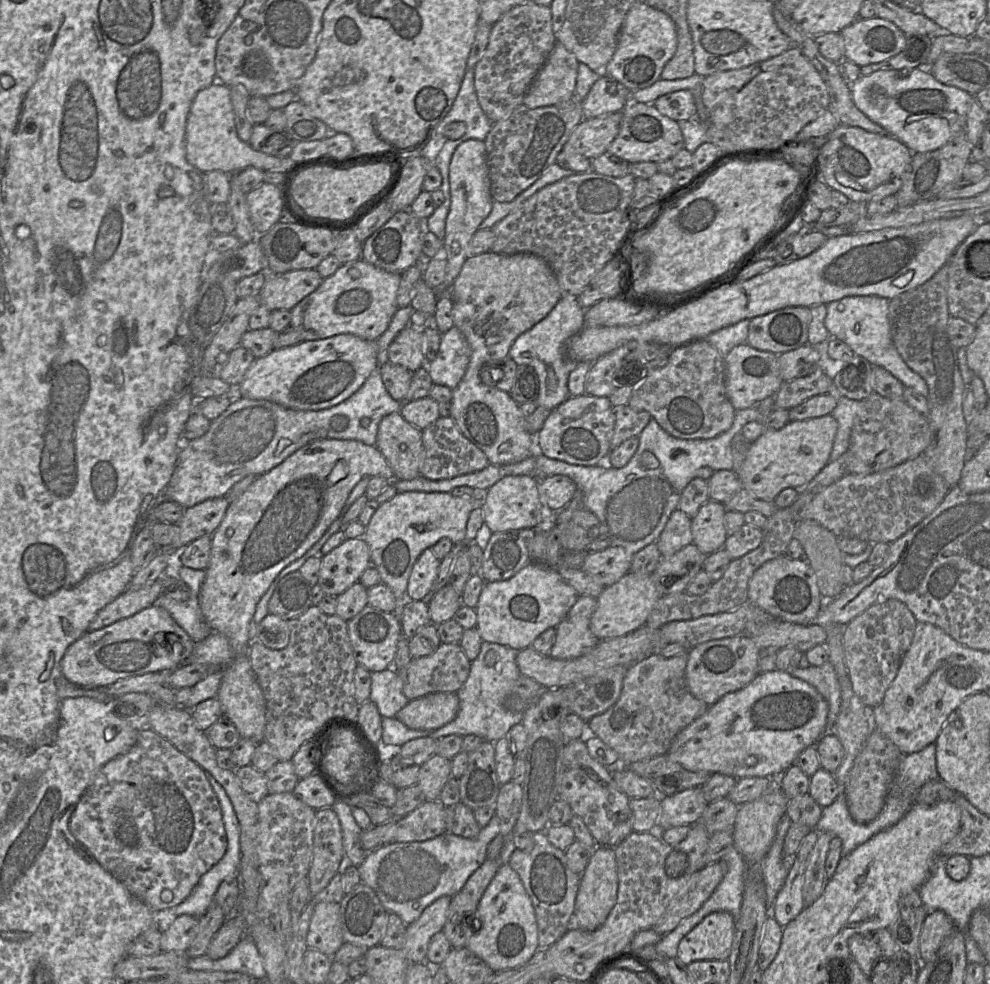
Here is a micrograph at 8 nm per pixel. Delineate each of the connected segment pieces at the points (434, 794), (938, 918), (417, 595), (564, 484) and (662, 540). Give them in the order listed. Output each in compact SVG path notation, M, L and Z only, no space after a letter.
M434 754L420 766L417 784L426 800L438 800L441 790L451 775L451 760Z
M943 911L927 913L919 937L921 963L932 961L945 938L955 929L953 921Z
M431 548L425 549L415 561L408 580L409 599L427 600L433 593L433 585L437 579L441 560Z
M552 475L538 479L544 495L544 503L553 512L558 512L567 506L577 491L576 483L565 475Z
M677 508L670 515L656 544L662 558L667 558L690 543L692 543L691 517Z

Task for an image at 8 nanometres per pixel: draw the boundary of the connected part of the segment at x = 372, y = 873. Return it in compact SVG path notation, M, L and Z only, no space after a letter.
M339 796L332 808L342 827L346 858L358 867L361 881L375 891L386 911L397 914L406 925L415 922L436 899L457 894L470 875L487 859L490 841L500 834L500 824L494 814L472 839L446 831L428 840L396 842L366 852L360 843L363 830L353 816L349 800Z

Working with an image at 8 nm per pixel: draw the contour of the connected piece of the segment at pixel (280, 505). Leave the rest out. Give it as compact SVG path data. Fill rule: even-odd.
M319 439L297 450L281 464L257 477L248 489L231 502L220 526L212 534L212 547L205 580L199 590L198 604L212 633L226 636L235 659L225 669L217 699L241 738L260 743L265 739L266 701L253 672L249 649L256 636L256 606L277 575L293 561L302 557L324 535L340 516L348 497L364 477L383 477L390 481L395 475L376 446L357 440Z

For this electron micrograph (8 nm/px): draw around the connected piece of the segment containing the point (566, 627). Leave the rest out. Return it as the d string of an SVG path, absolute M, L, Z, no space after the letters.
M579 595L568 614L556 626L555 642L549 656L555 659L573 659L592 650L599 640L590 630L590 618L597 599Z

